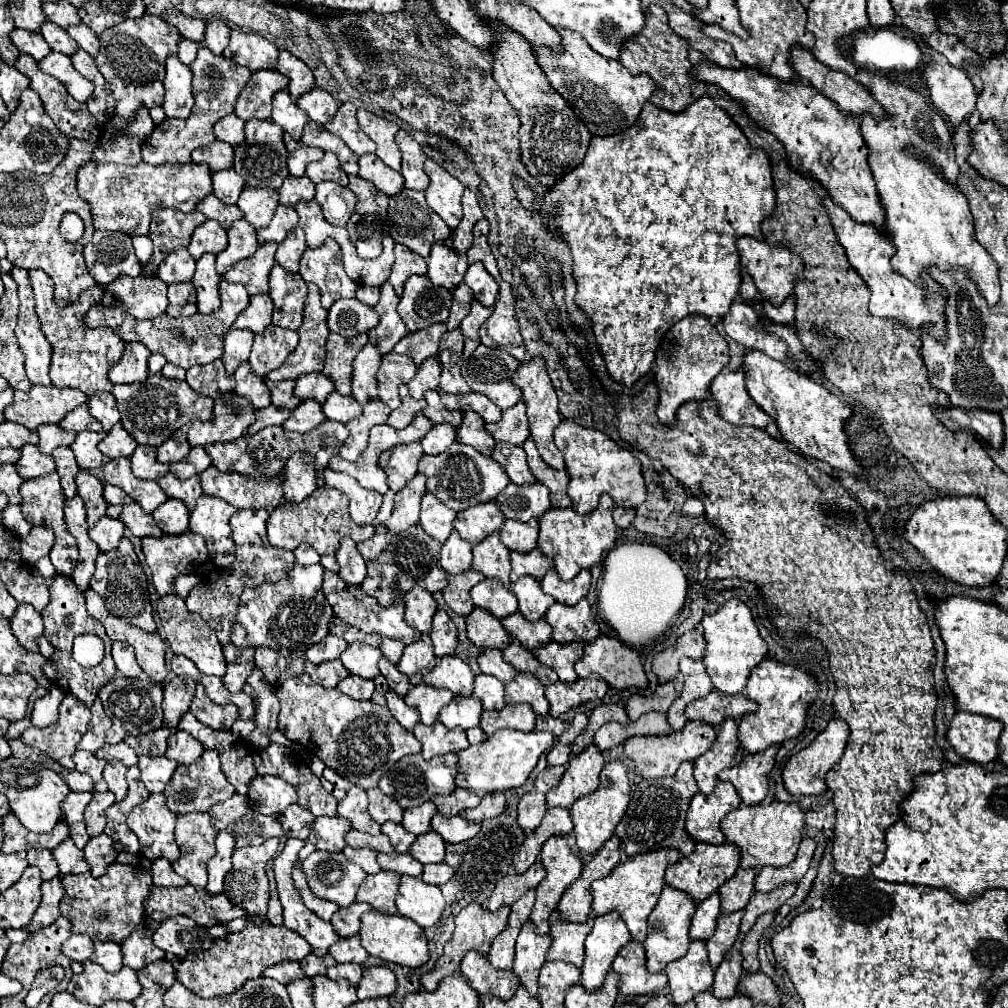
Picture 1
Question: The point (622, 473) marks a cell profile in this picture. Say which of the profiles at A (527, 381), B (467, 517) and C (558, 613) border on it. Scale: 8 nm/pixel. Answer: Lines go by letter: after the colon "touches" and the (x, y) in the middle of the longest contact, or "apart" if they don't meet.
A: touches (556, 444)
B: apart
C: apart

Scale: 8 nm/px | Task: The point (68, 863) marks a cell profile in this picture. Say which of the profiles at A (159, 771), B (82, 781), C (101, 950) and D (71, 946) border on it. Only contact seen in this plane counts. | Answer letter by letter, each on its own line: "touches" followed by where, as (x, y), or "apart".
A: apart
B: apart
C: apart
D: apart

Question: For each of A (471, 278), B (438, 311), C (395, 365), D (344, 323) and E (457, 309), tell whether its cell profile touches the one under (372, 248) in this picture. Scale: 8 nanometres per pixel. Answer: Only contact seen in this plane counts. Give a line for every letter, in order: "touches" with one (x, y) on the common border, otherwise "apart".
A: apart
B: apart
C: apart
D: apart
E: apart

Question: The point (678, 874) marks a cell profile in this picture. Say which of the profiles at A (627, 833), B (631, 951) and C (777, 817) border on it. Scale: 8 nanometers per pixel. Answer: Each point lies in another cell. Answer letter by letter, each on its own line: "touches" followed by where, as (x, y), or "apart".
A: touches (692, 851)
B: apart
C: touches (737, 848)

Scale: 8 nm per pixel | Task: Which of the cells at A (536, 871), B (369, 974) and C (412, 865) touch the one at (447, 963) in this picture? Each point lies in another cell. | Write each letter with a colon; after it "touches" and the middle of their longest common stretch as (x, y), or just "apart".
A: touches (497, 909)
B: apart
C: apart

